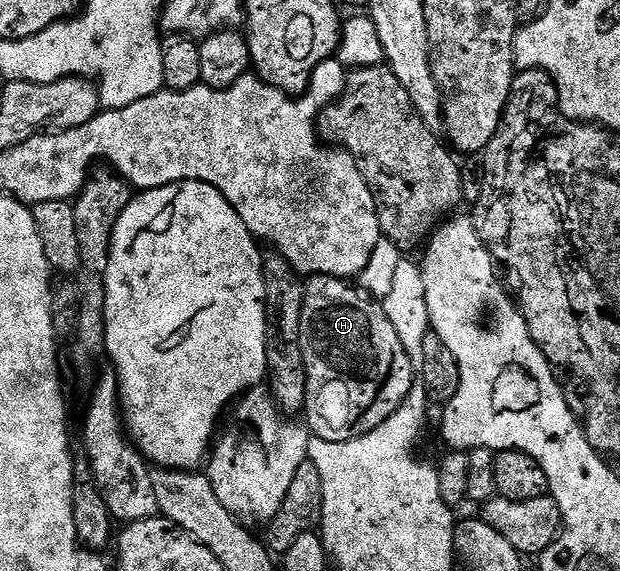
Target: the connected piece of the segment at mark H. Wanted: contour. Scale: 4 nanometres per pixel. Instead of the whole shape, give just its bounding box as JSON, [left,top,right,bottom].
[301,276,417,443]

